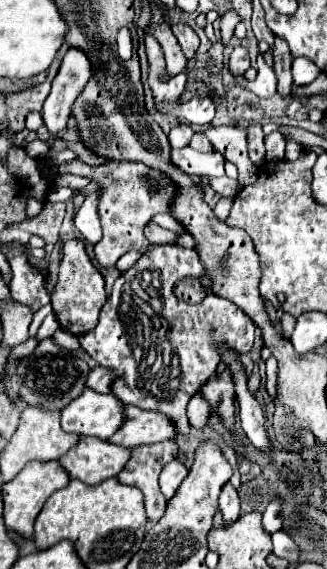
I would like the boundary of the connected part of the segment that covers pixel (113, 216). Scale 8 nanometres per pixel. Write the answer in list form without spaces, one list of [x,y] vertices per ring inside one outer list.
[[[71,160],[58,166],[59,174],[71,173],[99,180],[103,194],[99,198],[99,218],[103,228],[103,238],[95,246],[95,258],[101,266],[113,266],[129,250],[147,250],[151,242],[143,234],[143,228],[155,214],[169,214],[171,202],[179,194],[179,188],[161,170],[149,168],[141,162],[105,162],[99,166],[83,164],[81,160]]]

